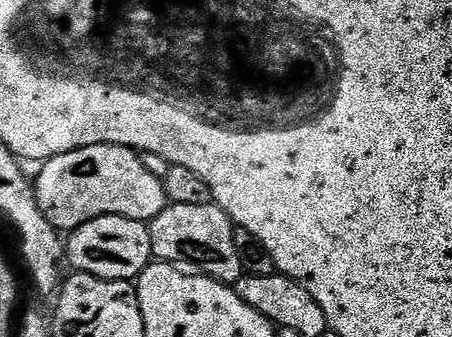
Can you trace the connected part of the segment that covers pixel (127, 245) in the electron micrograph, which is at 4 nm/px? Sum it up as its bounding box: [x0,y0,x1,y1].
[66,216,153,282]

